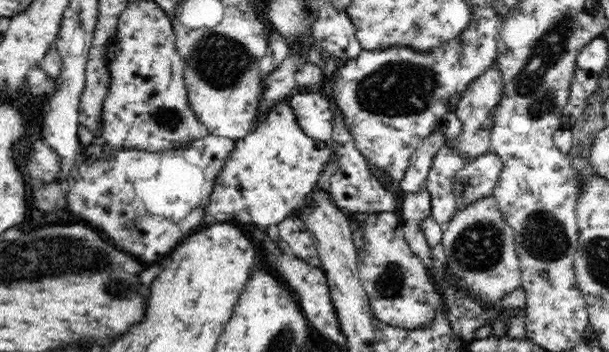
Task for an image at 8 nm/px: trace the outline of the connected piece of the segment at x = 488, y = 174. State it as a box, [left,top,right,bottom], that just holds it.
[454,151,503,210]

